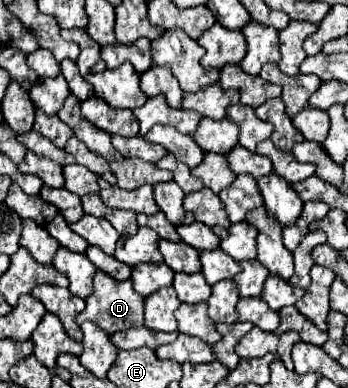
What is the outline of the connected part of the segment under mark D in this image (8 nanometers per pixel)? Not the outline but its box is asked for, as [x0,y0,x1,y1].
[77,271,143,335]

